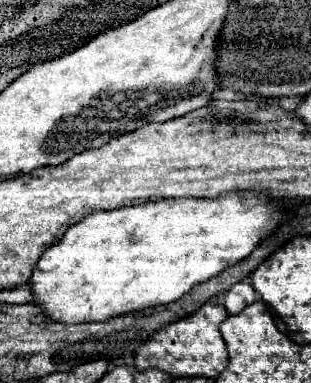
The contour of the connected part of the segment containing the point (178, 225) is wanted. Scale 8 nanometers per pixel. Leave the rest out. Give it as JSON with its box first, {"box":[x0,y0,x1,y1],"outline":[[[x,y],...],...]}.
{"box":[30,192,282,324],"outline":[[[238,192],[238,194],[226,194],[220,198],[166,198],[166,200],[154,200],[154,202],[144,202],[144,204],[136,204],[136,206],[124,206],[124,208],[116,208],[116,210],[100,210],[94,214],[88,214],[84,220],[80,220],[78,224],[74,224],[72,228],[66,230],[66,234],[62,236],[62,240],[58,244],[52,244],[50,248],[46,248],[46,252],[40,256],[32,276],[30,276],[30,290],[34,296],[34,304],[42,308],[44,316],[48,320],[56,320],[62,324],[84,324],[84,322],[104,322],[122,314],[132,314],[132,312],[140,312],[146,308],[154,308],[160,304],[168,304],[180,296],[184,296],[192,286],[214,278],[216,274],[220,274],[224,268],[240,262],[244,256],[248,256],[248,252],[252,252],[258,242],[262,238],[268,236],[268,232],[272,232],[272,228],[276,228],[276,224],[282,220],[282,206],[272,206],[272,200],[264,198],[264,196],[250,196],[248,192]]]}

